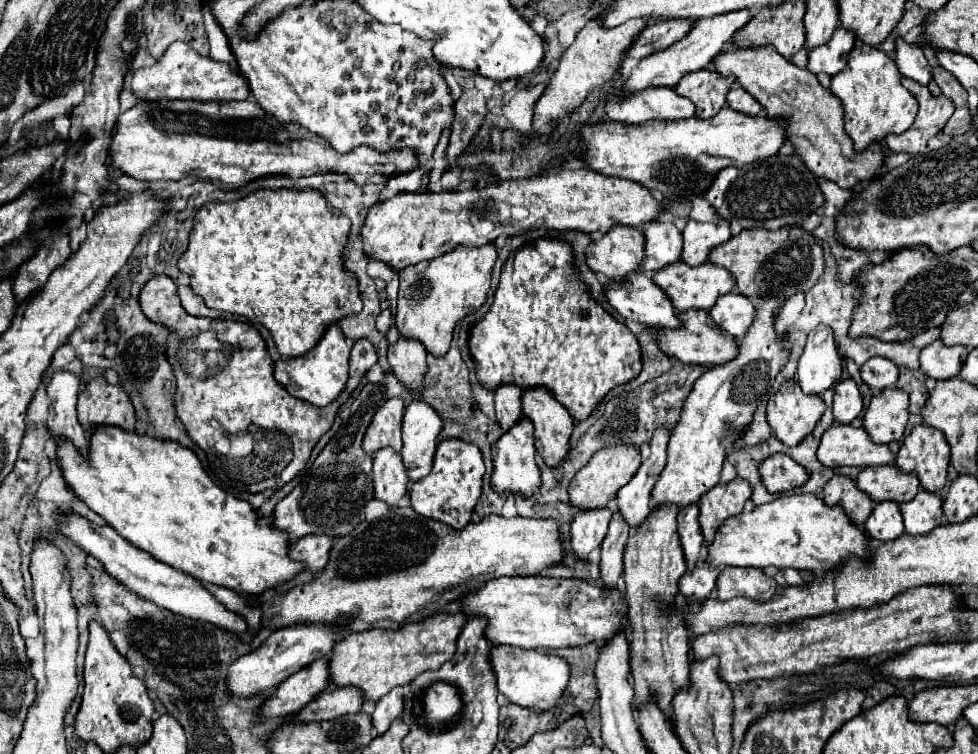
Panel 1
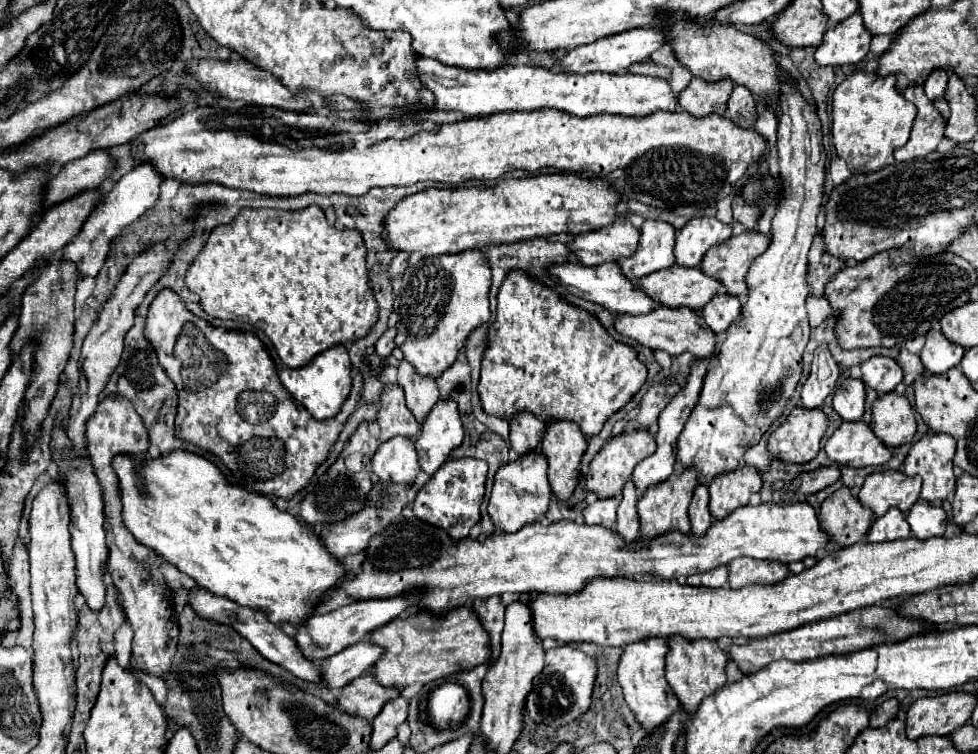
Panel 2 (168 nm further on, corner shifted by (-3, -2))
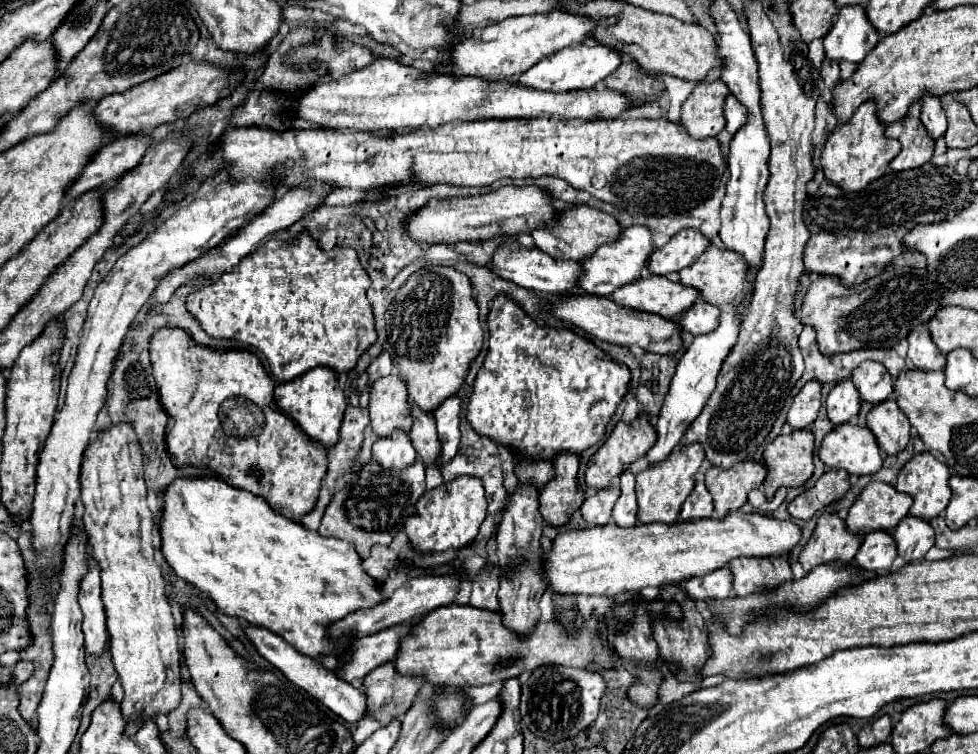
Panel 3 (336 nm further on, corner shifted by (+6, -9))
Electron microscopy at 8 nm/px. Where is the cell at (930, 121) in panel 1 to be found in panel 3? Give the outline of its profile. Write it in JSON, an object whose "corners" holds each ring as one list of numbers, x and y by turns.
{"corners":[[912,104,902,122,894,122,886,128,890,138,896,138,902,144,900,154,890,162,894,172,918,168,930,162,934,152,934,142,930,142,926,128,920,122,920,104]]}

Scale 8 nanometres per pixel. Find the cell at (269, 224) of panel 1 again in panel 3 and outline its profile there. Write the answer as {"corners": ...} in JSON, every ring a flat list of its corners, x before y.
{"corners":[[304,232,292,244,268,240,268,244,258,252,242,258,232,272,222,274,212,284,190,294,186,308,208,336,238,340,258,348,268,358,272,376,282,384,316,366,326,366,336,374,354,370,358,358,376,342,374,314,366,300,368,288,370,278,362,268,354,248,336,246,334,250,324,252,316,240]]}

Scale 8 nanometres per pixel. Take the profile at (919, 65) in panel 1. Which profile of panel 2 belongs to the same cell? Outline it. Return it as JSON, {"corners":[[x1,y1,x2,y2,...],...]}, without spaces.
{"corners":[[935,69,931,71,931,75,927,77,927,81,923,83,925,87,925,95,933,101,935,97,943,97,945,87,947,87,947,73,943,69]]}

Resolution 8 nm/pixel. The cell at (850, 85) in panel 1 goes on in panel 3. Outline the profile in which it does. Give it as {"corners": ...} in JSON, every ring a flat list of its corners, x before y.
{"corners":[[864,102,846,124,840,124,834,128,834,132,828,136,828,142,822,152,820,164,822,164,826,180,840,186,846,192,864,190,878,176,886,174,888,164,900,152,898,140,884,138,886,126,876,118,874,108,876,108,874,102]]}

